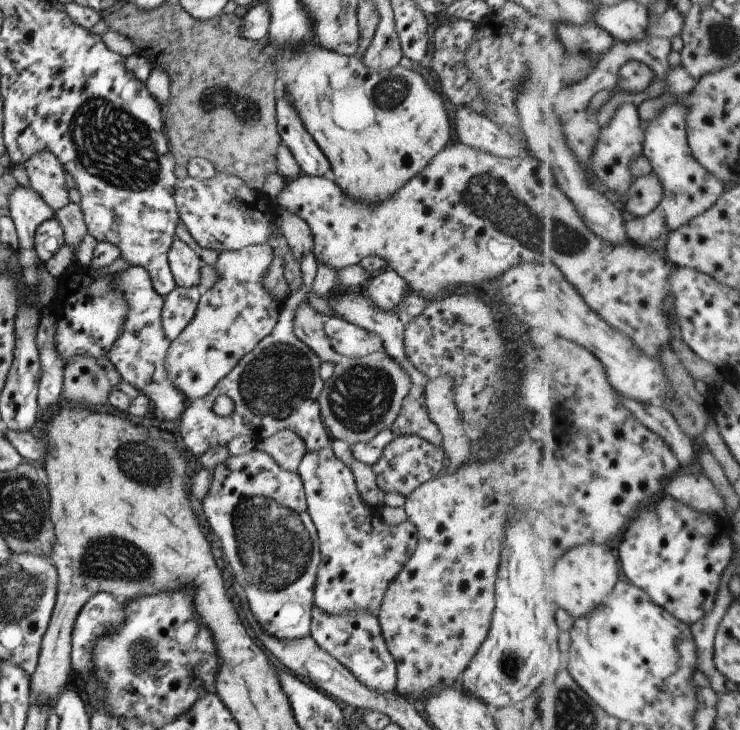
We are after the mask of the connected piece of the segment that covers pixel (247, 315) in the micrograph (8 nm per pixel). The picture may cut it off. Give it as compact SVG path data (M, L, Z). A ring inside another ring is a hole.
M270 244L219 252L213 266L217 281L201 296L188 327L171 342L165 356L168 379L188 401L208 397L218 382L276 327L282 302L263 284L273 258Z

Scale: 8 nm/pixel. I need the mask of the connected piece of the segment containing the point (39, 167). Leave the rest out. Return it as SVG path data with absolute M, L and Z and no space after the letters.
M47 149L29 157L23 164L31 188L56 212L70 203L64 168Z

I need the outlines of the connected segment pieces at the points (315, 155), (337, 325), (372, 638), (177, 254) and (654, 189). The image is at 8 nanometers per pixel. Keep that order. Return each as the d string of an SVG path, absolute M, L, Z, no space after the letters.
M287 93L277 100L277 128L282 144L294 156L301 173L310 177L324 177L330 164L318 144L306 131L297 111L287 102Z
M341 317L327 318L323 330L330 340L332 349L346 357L364 357L383 348L376 334L371 334Z
M314 606L311 617L311 638L319 648L333 657L333 661L342 664L363 686L378 693L395 692L397 682L395 661L383 640L376 616L360 611L328 615Z
M174 238L168 252L168 263L175 284L180 287L192 287L199 284L203 262L182 240Z
M653 172L649 176L635 180L628 198L628 210L634 214L634 217L648 217L651 213L655 213L664 198L663 183Z

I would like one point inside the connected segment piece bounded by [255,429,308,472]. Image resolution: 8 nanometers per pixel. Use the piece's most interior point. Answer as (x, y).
(285, 448)

